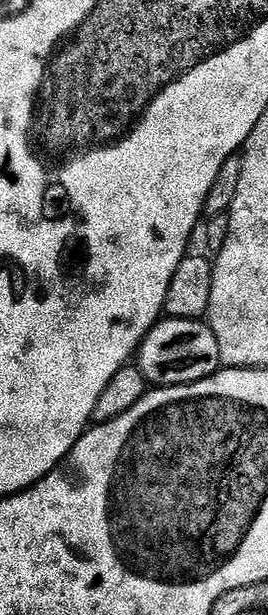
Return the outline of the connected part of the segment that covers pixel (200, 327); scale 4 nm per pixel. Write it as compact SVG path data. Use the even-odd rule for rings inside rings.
M170 318L152 327L137 352L137 366L148 384L156 388L184 387L187 383L208 379L220 370L217 337L213 337L210 326L199 319Z

